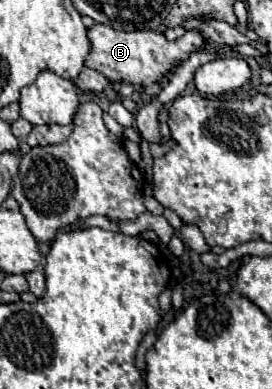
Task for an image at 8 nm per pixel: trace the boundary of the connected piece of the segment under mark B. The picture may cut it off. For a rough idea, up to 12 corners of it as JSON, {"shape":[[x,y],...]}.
{"shape":[[95,24],[85,66],[111,82],[153,86],[203,34]]}

